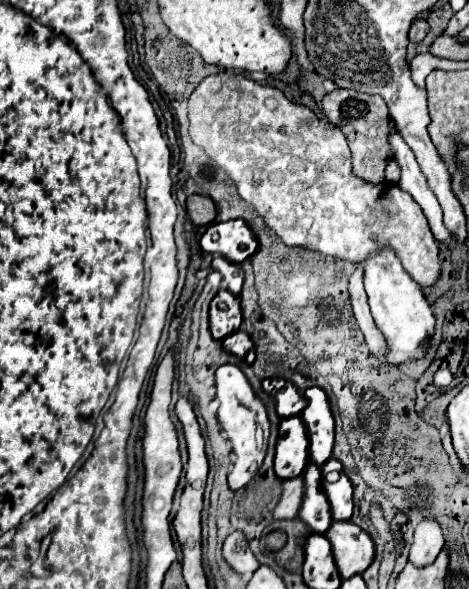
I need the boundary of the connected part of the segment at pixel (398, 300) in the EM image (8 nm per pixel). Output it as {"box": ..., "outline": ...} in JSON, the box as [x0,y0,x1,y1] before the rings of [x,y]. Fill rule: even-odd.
{"box":[364,250,434,364],"outline":[[[384,250],[378,256],[372,256],[364,264],[364,288],[368,294],[368,304],[374,316],[374,322],[382,330],[388,342],[388,362],[402,364],[408,358],[420,358],[424,348],[434,334],[434,314],[428,300],[422,294],[420,284],[404,272],[400,260],[392,250]]]}

